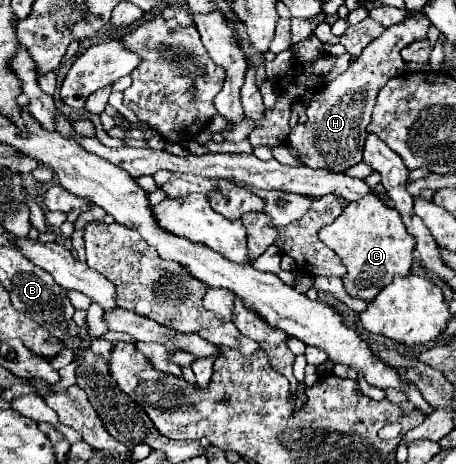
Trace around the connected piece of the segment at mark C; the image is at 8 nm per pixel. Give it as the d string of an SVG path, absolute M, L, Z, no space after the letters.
M368 194L368 198L360 198L360 202L348 204L332 224L320 230L318 236L330 250L340 256L342 264L346 266L342 282L348 296L352 298L372 302L396 274L410 274L412 250L416 246L416 240L406 232L402 216L394 208L386 208L384 204L380 204L380 198L374 194Z

